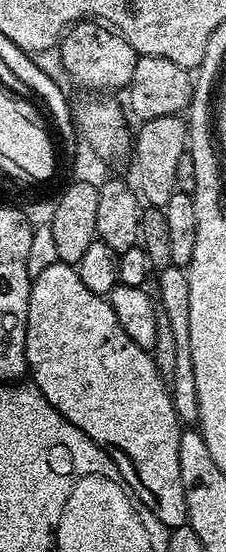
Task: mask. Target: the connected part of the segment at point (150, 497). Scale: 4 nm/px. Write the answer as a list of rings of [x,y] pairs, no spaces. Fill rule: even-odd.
[[[56,262],[48,265],[44,273],[33,276],[30,284],[30,296],[28,297],[28,329],[26,330],[26,365],[28,375],[33,386],[38,388],[39,393],[51,403],[66,420],[71,421],[78,429],[85,433],[95,444],[106,450],[112,451],[113,460],[120,469],[122,479],[130,488],[135,500],[152,511],[157,519],[168,529],[187,526],[186,518],[186,498],[184,497],[184,485],[182,484],[182,474],[180,473],[179,461],[179,437],[182,432],[182,424],[175,413],[175,407],[171,403],[169,388],[166,381],[158,371],[154,363],[153,356],[136,345],[128,333],[120,326],[120,321],[116,321],[116,313],[110,308],[109,298],[92,293],[92,289],[87,289],[84,281],[80,281],[77,270],[69,263]]]

